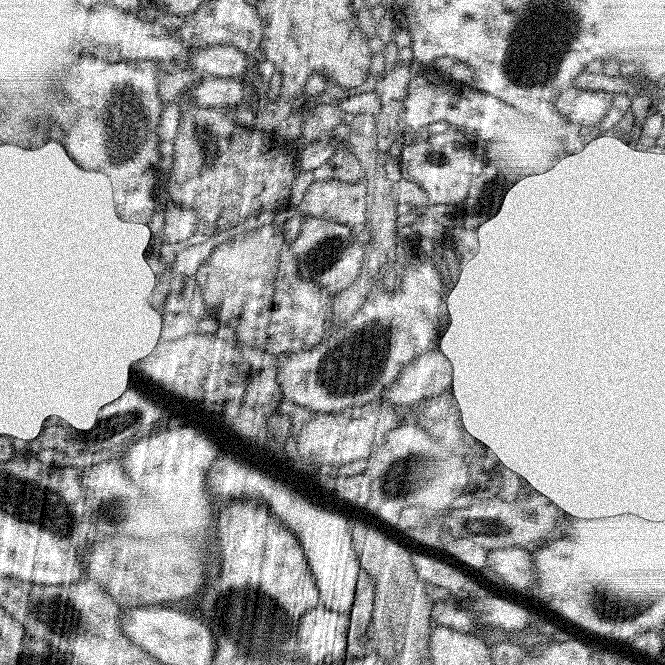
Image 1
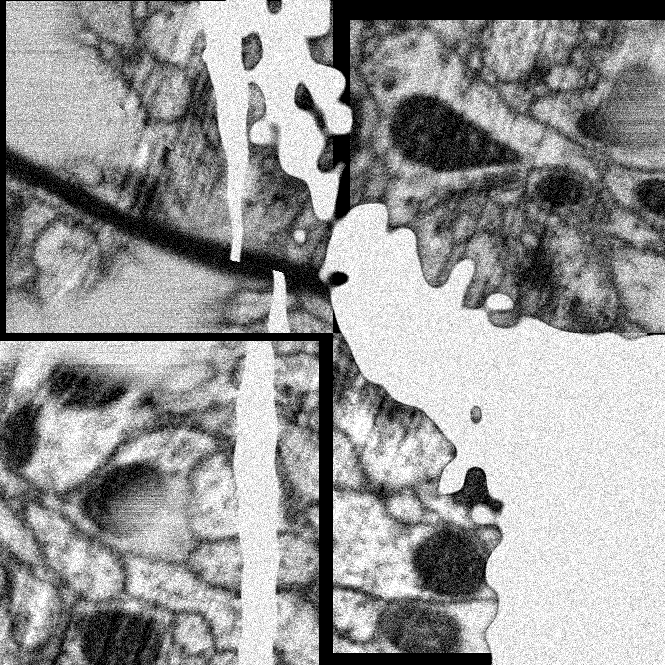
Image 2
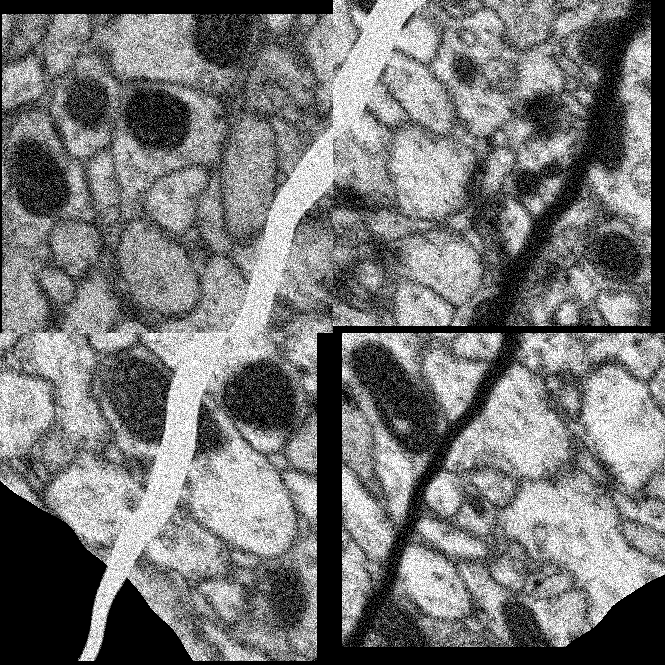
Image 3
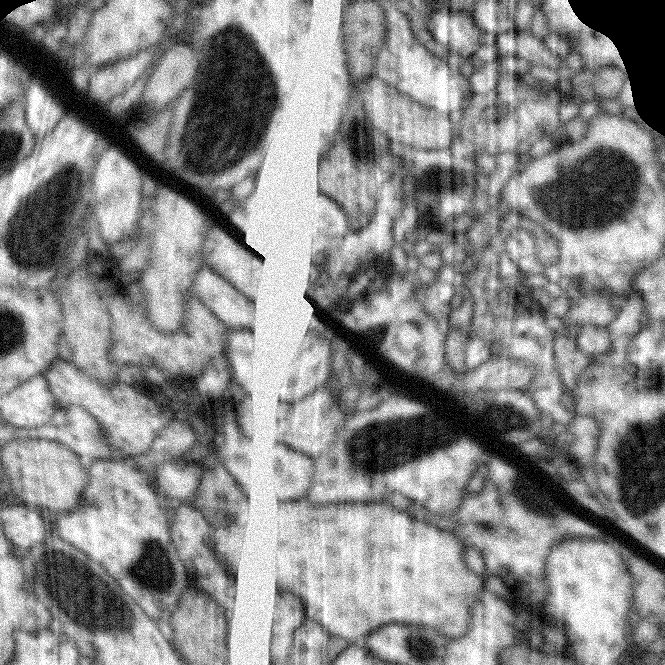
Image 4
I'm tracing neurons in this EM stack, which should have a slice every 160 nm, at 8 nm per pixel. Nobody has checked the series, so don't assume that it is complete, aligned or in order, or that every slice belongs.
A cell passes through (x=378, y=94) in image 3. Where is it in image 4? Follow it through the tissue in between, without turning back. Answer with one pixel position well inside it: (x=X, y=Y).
(x=228, y=305)

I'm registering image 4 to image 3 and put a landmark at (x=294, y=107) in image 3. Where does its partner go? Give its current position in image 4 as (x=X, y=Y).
(x=123, y=288)

